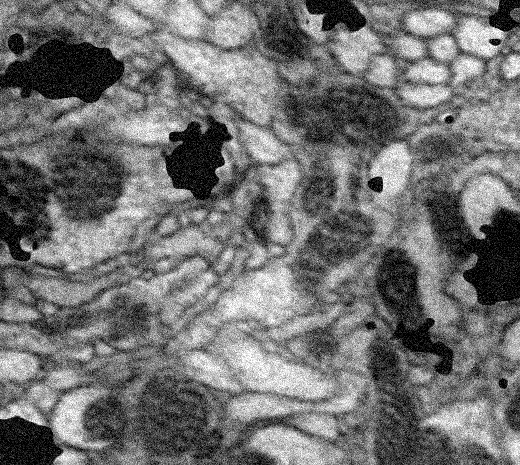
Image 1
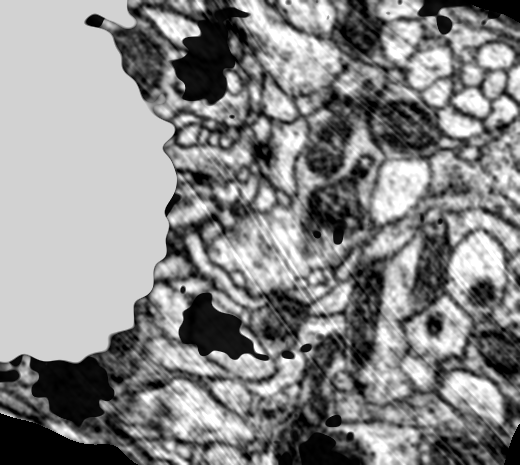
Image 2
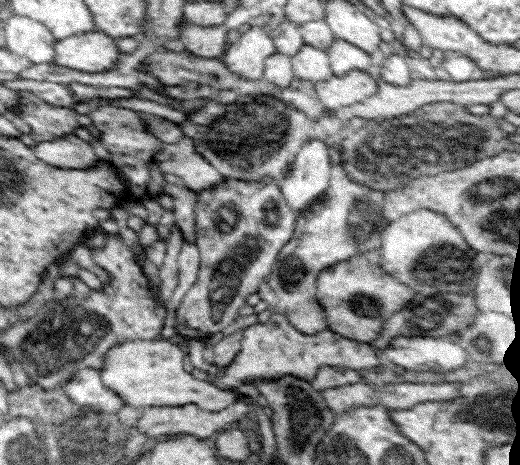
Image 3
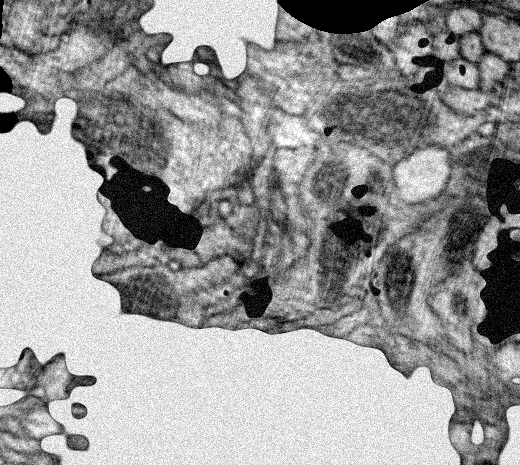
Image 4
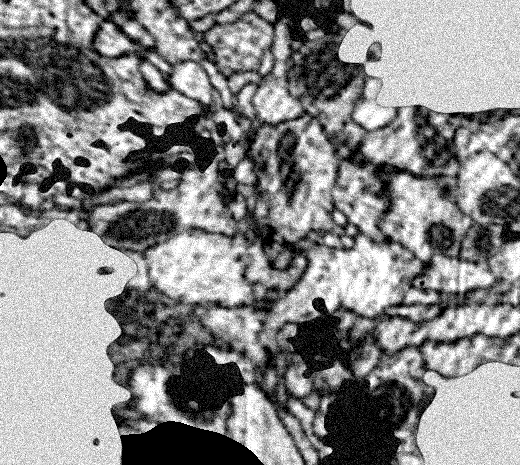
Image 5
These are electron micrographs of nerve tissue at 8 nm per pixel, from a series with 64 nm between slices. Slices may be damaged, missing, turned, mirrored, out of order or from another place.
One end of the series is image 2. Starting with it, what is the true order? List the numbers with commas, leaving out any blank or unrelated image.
2, 1, 4, 3, 5

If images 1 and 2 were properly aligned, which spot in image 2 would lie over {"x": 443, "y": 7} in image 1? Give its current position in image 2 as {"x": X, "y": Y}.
{"x": 511, "y": 44}

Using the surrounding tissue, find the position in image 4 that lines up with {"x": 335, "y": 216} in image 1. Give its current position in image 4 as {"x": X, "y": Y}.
{"x": 348, "y": 201}

